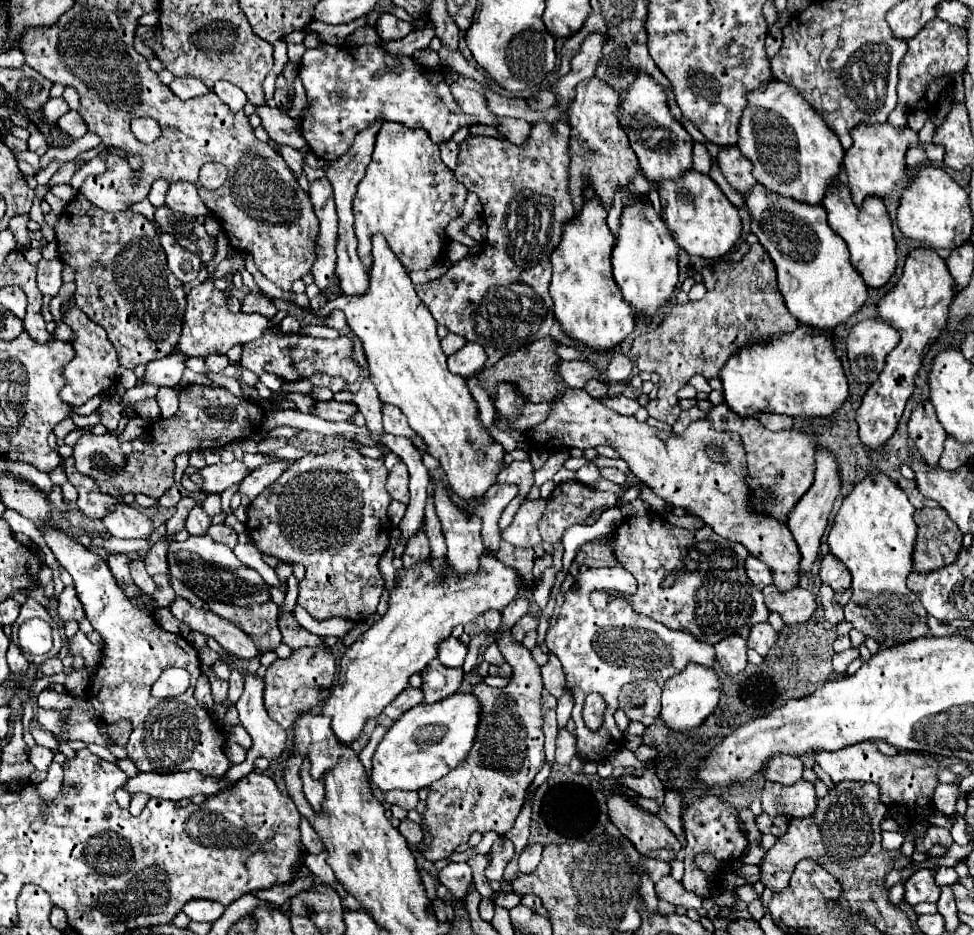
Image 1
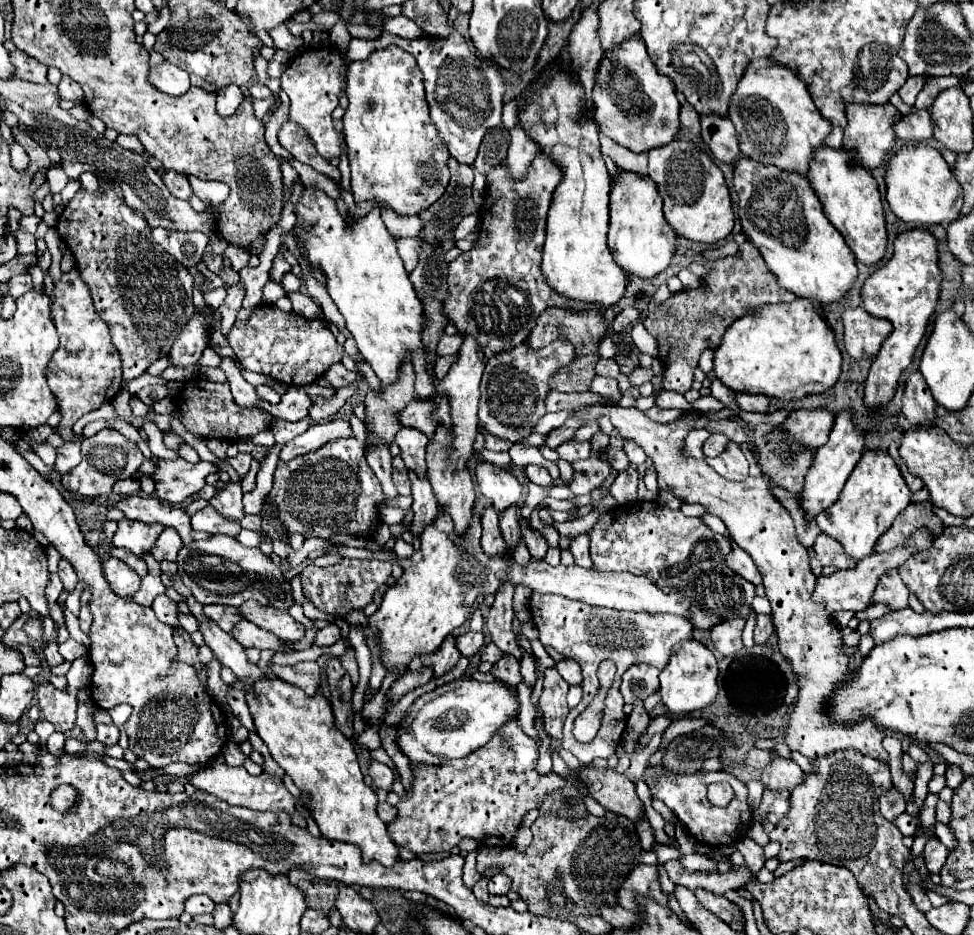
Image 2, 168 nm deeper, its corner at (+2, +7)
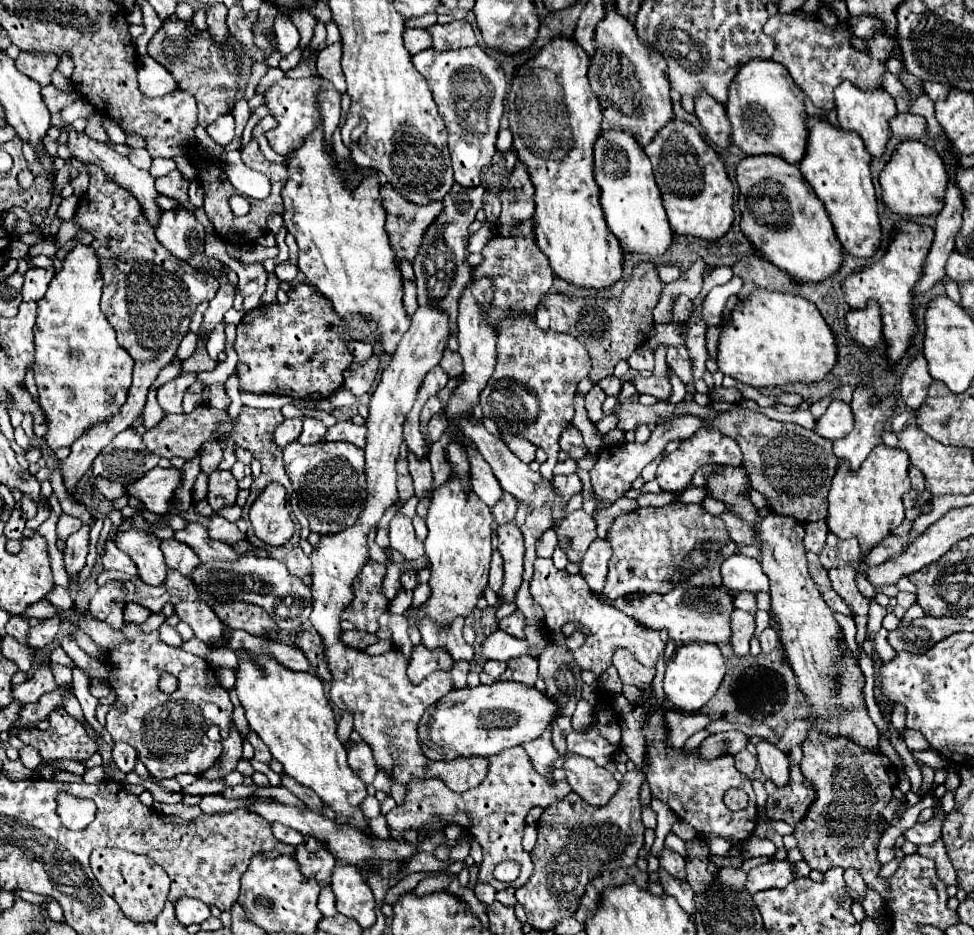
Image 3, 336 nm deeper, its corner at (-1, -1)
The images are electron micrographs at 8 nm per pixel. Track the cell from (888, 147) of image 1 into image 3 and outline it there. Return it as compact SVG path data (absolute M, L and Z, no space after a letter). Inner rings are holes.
M843 81L835 89L835 111L837 111L837 117L839 117L841 129L855 131L863 139L865 149L873 157L883 157L885 155L887 141L891 139L889 119L893 119L893 115L897 115L895 99L887 91L883 91L883 89L877 89L877 91L861 91L853 83Z

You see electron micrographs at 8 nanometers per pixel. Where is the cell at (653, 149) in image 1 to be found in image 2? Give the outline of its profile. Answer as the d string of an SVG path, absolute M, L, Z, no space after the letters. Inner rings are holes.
M628 37L602 55L592 91L594 121L602 135L634 153L666 145L680 131L680 103L674 91L674 83L650 61L642 37Z

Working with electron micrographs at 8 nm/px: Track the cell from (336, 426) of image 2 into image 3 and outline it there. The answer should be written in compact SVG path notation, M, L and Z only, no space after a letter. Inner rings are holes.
M341 421L329 427L321 441L349 441L357 447L363 447L365 445L365 427L363 425L359 427L351 421Z

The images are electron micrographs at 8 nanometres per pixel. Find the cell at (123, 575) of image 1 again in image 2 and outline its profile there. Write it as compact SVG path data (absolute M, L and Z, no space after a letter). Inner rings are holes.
M114 557L104 561L102 573L104 573L106 581L110 583L110 589L118 597L132 597L140 587L140 577L126 563L122 563Z

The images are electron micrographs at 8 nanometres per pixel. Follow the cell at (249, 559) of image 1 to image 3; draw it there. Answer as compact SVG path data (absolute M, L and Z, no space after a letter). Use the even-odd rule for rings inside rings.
M217 513L209 517L207 531L209 531L209 537L213 537L213 539L217 539L217 541L227 541L229 545L243 539L243 535L239 533L237 525L231 523L231 521L227 521L227 519L223 519L223 517L217 515Z

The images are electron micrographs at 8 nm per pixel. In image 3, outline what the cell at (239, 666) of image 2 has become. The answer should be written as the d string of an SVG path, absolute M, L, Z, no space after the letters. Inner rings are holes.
M181 601L175 605L175 613L195 631L195 637L203 643L213 643L221 637L221 621L209 609L209 605L205 605L205 601Z

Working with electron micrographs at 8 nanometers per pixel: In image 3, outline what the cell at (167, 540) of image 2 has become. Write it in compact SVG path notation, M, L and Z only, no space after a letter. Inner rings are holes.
M165 539L161 543L161 551L165 555L167 567L177 569L185 577L189 577L189 573L201 563L189 545L183 545L181 541L175 541L175 539Z

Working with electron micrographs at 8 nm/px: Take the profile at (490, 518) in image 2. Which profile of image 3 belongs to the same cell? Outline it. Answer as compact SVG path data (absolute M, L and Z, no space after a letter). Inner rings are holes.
M493 549L491 569L489 569L489 587L497 593L501 589L501 581L503 581L503 557L497 549Z

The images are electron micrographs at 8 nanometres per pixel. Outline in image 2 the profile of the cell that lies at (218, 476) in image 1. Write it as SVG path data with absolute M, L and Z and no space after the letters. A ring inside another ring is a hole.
M154 459L156 471L152 473L152 479L156 483L154 495L168 503L182 503L190 499L194 493L198 493L206 485L206 475L216 473L218 469L208 463L188 463L184 459Z

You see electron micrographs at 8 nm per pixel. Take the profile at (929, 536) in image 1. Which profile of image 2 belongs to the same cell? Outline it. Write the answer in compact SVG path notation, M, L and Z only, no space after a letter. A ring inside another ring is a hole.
M922 501L922 503L910 503L896 519L894 525L878 539L878 543L874 545L876 553L884 553L890 551L898 545L904 545L906 539L920 529L922 525L930 525L930 529L934 529L934 533L942 533L944 523L936 517L936 513L932 511L932 503L930 501Z

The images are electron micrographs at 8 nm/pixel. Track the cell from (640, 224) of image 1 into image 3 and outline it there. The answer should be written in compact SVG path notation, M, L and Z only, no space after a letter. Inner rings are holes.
M619 129L601 131L595 145L595 181L601 187L601 207L605 213L605 221L611 233L619 239L621 249L625 253L641 255L641 257L663 257L673 245L673 231L669 227L667 213L661 203L661 193L651 171L651 161L627 131L619 131Z

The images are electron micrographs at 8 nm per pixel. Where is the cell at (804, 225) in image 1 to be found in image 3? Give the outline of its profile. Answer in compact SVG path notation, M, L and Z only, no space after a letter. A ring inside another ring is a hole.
M773 155L745 157L735 169L739 185L741 231L753 247L799 283L821 283L839 273L845 251L837 241L831 219L799 167Z

